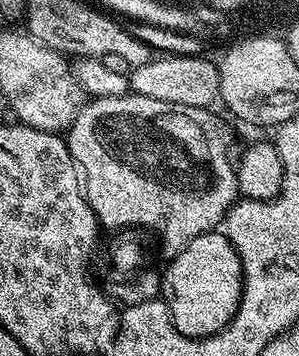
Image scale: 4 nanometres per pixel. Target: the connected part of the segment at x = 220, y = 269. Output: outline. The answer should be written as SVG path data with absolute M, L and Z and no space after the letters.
M210 232L195 236L180 252L168 259L169 267L163 270L163 301L169 305L173 327L188 338L209 338L218 334L235 316L241 303L243 271L241 261L224 232Z

